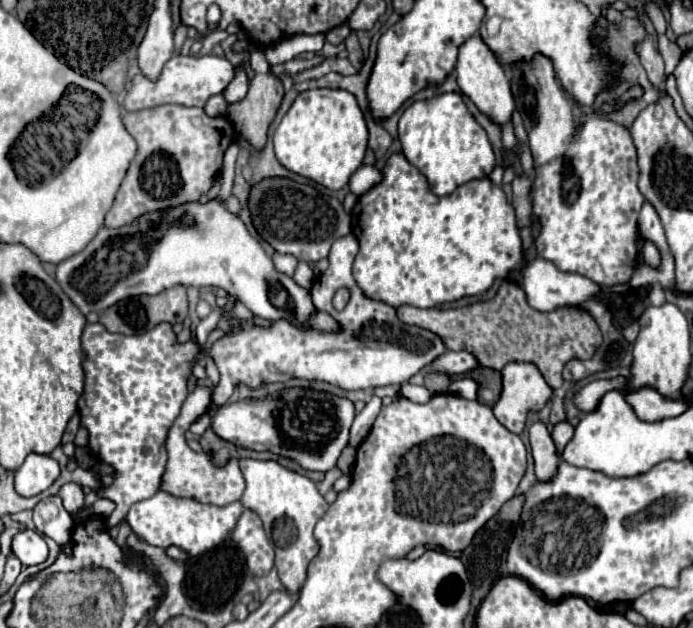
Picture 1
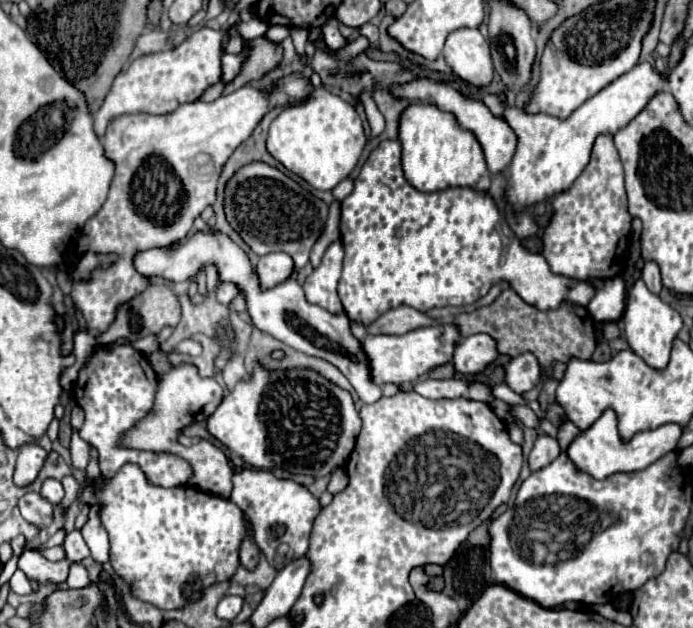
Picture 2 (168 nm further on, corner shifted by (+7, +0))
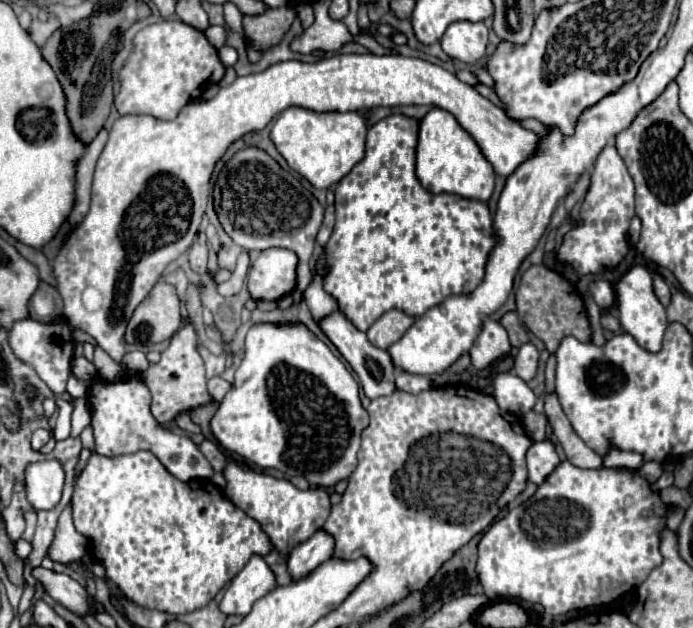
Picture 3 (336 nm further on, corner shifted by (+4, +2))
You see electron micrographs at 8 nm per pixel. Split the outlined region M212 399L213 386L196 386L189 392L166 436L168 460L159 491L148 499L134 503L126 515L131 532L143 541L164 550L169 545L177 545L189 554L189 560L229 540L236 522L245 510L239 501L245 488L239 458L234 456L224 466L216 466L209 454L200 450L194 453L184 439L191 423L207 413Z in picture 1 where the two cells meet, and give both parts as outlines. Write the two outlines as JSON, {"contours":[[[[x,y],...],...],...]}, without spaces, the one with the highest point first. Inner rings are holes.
{"contours":[[[[196,386],[192,392],[189,392],[188,398],[184,400],[181,412],[166,436],[168,460],[159,490],[170,493],[174,497],[194,499],[198,503],[224,507],[229,503],[240,500],[241,495],[244,493],[245,480],[239,466],[239,458],[234,456],[224,466],[216,466],[209,454],[200,450],[197,450],[198,453],[194,453],[186,445],[186,439],[184,439],[184,434],[188,435],[191,423],[201,417],[202,414],[207,413],[212,399],[214,399],[213,386]]],[[[159,490],[154,496],[134,503],[128,510],[126,521],[130,524],[131,532],[146,543],[164,550],[169,545],[177,545],[189,554],[191,560],[229,540],[244,510],[239,500],[224,507],[217,507],[198,503],[194,499],[174,497]]]]}

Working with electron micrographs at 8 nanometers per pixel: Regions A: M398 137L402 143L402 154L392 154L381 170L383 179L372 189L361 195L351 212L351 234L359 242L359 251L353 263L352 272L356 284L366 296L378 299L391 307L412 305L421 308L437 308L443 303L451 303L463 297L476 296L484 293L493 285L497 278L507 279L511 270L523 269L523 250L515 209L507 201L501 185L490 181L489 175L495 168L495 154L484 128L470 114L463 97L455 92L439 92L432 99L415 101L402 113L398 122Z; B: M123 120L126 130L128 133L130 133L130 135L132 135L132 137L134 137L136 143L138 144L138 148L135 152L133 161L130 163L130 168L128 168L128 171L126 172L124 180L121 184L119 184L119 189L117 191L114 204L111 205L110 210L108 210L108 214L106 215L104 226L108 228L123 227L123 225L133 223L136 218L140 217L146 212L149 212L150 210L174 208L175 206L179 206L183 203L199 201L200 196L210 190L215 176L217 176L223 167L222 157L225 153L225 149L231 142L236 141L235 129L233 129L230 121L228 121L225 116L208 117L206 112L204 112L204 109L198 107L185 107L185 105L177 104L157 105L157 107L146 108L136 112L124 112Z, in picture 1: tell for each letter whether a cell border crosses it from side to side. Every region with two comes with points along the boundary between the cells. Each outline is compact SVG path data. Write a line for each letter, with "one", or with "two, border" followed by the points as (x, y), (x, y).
A: two, border (403, 153), (437, 195), (448, 194), (472, 178), (488, 177)
B: one

